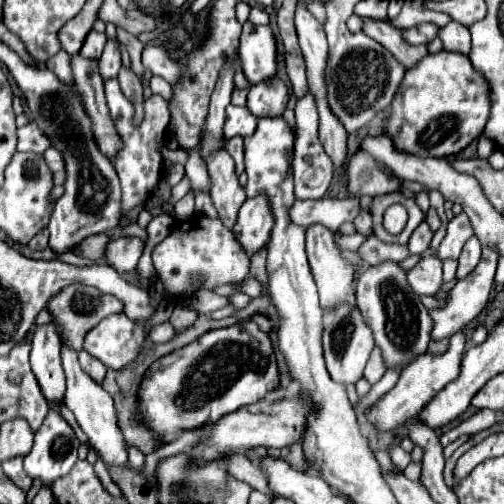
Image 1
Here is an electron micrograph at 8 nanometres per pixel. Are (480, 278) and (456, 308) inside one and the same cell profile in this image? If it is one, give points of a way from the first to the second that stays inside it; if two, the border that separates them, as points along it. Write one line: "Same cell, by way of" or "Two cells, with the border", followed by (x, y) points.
Same cell, by way of (470, 295)

